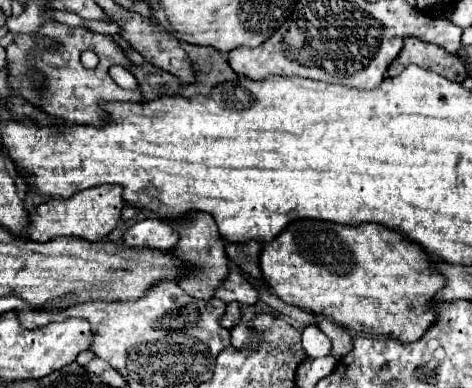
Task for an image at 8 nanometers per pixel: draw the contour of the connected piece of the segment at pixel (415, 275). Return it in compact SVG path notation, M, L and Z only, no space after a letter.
M297 219L289 223L273 241L265 243L259 257L265 285L285 303L315 315L325 315L335 323L371 335L387 335L403 343L417 341L435 321L433 313L425 313L435 293L445 285L443 275L433 275L429 255L417 243L409 243L401 233L375 223L337 225L331 221Z

